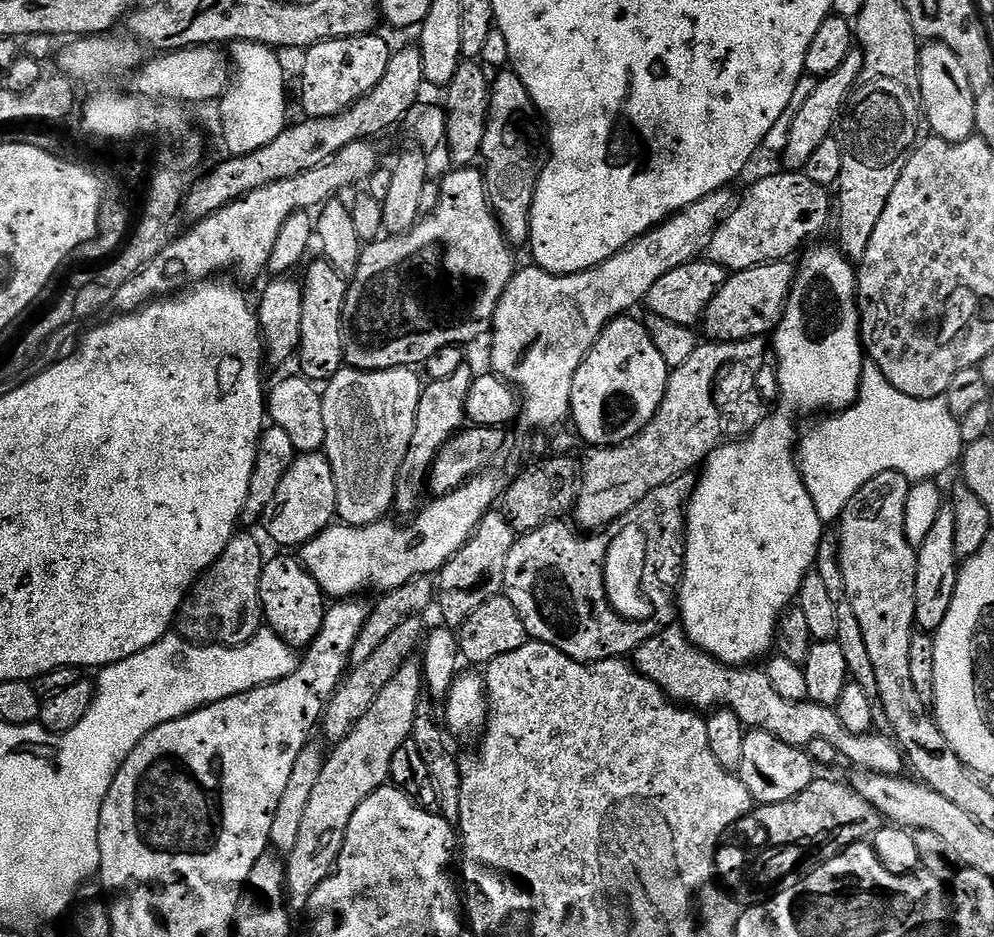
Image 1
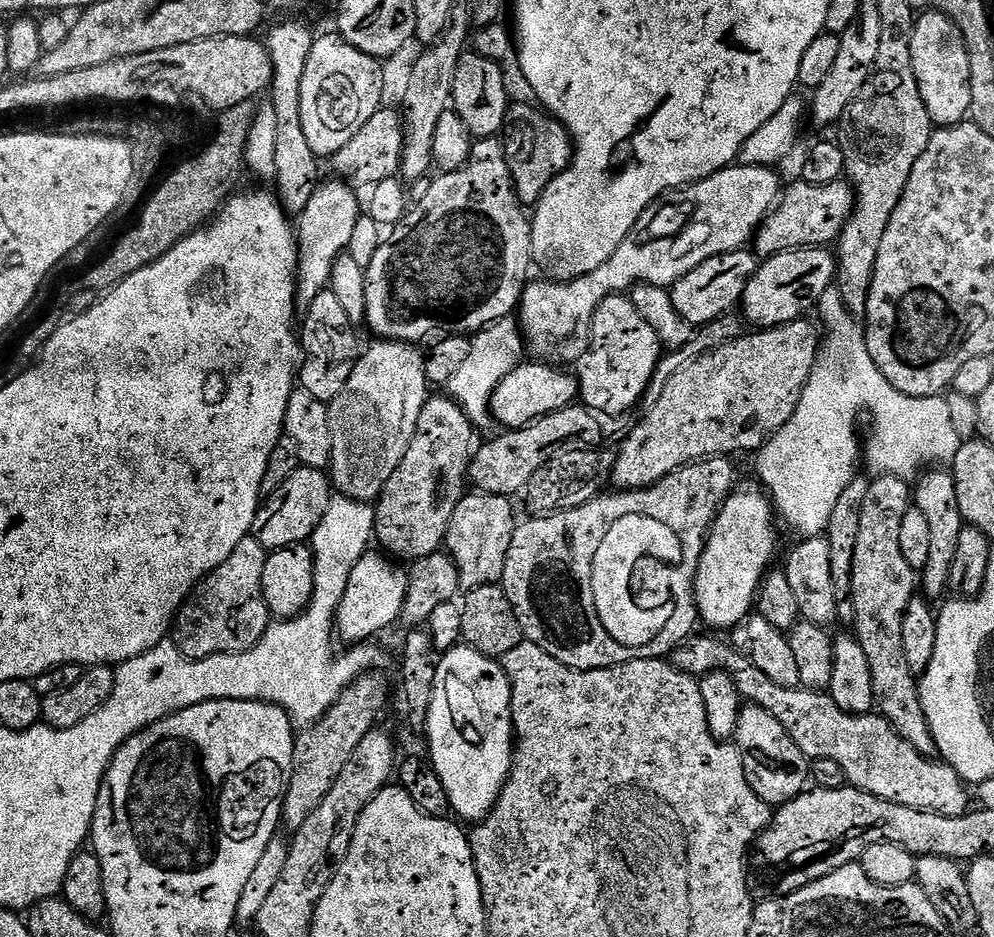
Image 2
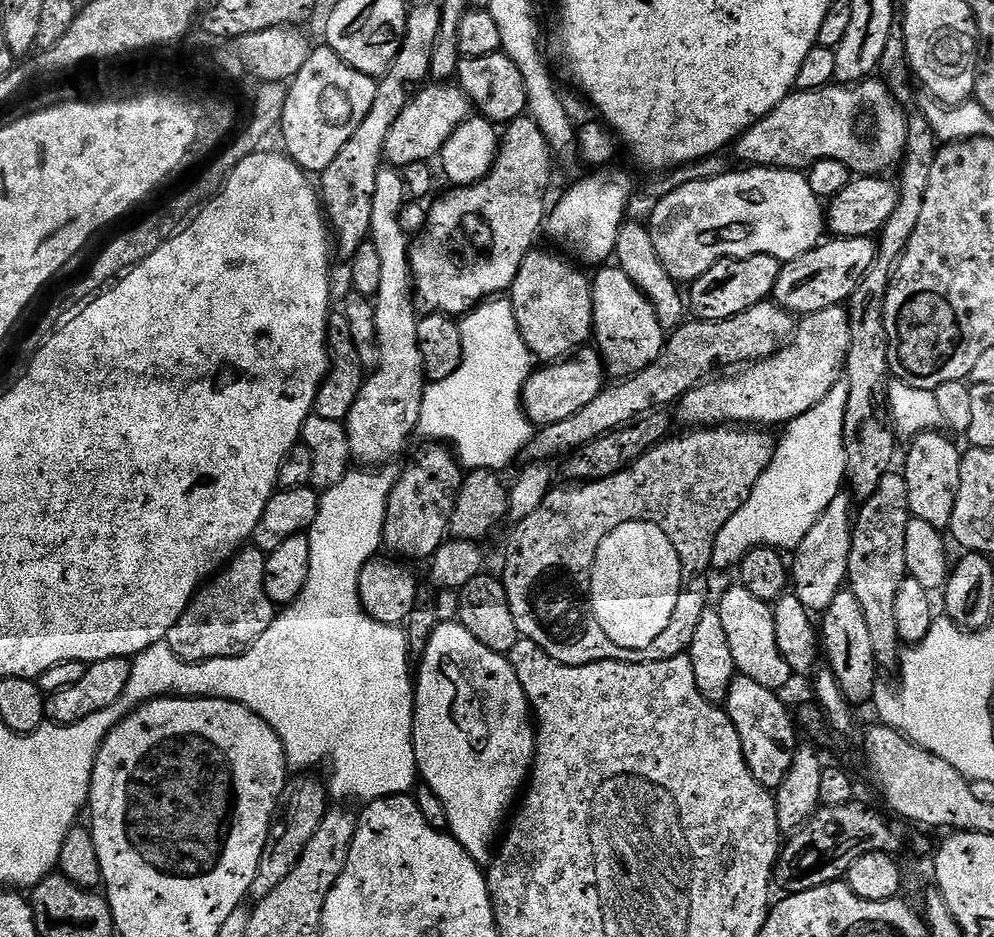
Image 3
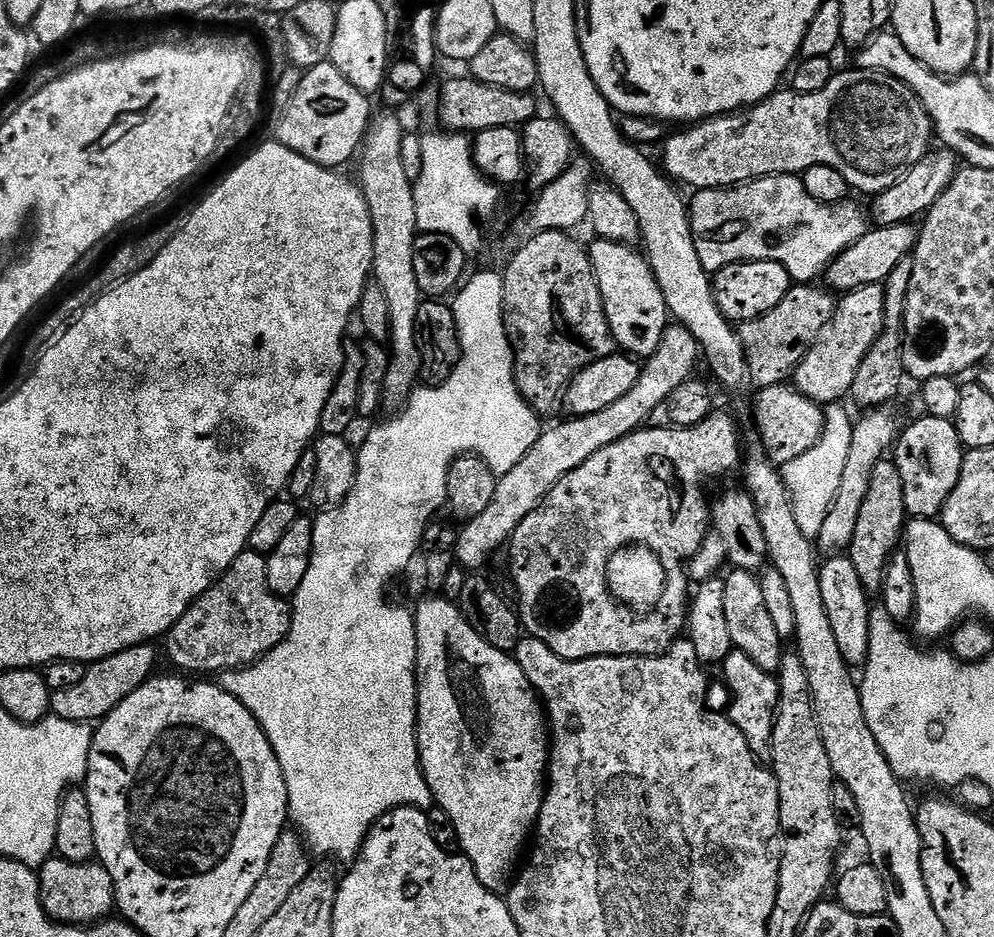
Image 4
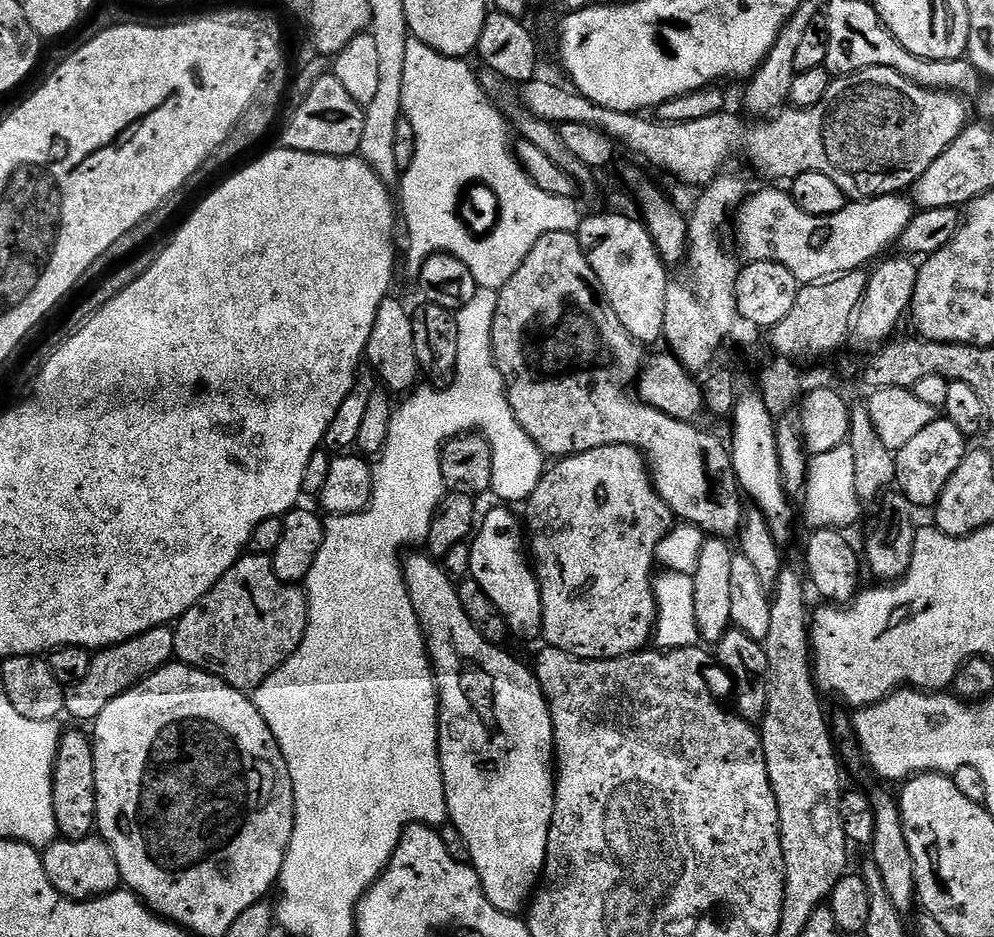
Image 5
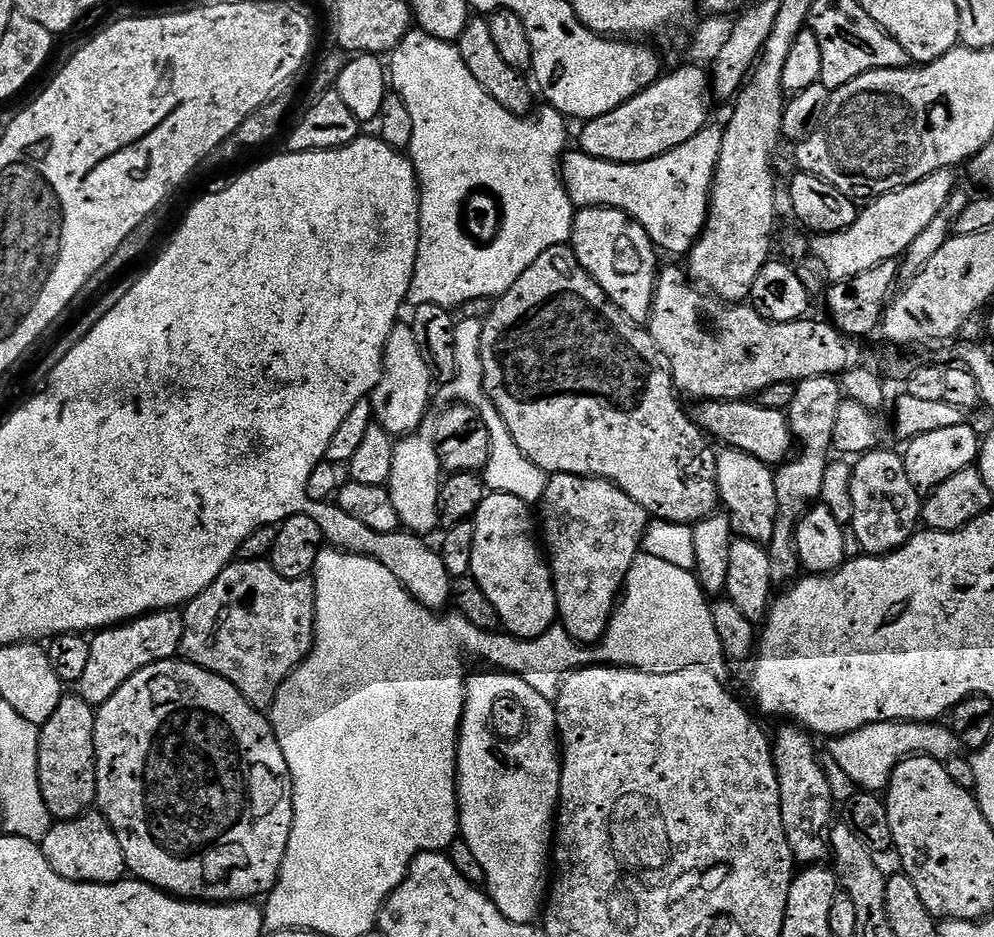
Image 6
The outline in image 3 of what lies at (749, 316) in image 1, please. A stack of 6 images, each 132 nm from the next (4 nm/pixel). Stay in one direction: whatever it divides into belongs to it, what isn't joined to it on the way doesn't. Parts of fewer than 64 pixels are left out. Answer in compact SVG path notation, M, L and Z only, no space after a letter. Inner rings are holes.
M867 236L832 238L820 243L814 250L787 261L781 267L778 282L772 291L775 303L800 318L818 310L843 305L852 297L866 270L870 270L876 260L876 245L877 241Z

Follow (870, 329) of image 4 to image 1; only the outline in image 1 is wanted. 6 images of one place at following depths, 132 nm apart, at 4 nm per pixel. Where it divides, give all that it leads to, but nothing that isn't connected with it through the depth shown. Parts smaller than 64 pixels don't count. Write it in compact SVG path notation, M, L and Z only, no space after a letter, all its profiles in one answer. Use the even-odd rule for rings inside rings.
M760 338L725 344L701 343L684 365L671 369L664 400L658 406L654 418L650 418L648 425L639 434L624 444L615 444L613 448L587 449L584 461L581 459L578 464L574 507L575 523L585 533L595 534L607 528L609 524L634 510L634 506L638 506L638 502L642 502L642 498L646 498L650 490L658 490L658 486L670 482L676 476L686 476L699 469L715 448L729 440L747 436L763 422L766 409L764 400L756 389L756 375L764 364L764 343Z

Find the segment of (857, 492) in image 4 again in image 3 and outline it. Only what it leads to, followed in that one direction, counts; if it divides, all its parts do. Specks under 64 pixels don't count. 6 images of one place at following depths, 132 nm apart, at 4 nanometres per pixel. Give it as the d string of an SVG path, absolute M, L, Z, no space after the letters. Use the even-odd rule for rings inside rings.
M840 491L826 506L826 510L810 526L810 534L794 550L796 556L790 560L790 588L796 597L813 614L823 614L834 602L839 592L845 591L850 566L850 546L854 523L854 500L847 491Z

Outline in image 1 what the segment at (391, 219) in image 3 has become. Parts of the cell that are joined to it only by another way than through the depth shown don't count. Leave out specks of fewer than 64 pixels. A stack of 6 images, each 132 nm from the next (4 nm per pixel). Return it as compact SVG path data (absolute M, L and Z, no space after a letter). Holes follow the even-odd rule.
M345 366L323 389L326 438L322 451L334 470L336 515L354 528L377 524L393 511L396 479L414 435L422 389L416 372L411 367L364 372Z

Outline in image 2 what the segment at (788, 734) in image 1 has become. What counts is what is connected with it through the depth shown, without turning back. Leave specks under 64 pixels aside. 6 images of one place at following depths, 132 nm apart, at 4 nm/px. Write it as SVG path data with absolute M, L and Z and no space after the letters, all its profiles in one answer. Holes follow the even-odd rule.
M693 634L679 644L670 657L671 663L678 670L697 678L711 672L728 672L738 686L741 701L756 704L778 718L778 723L790 738L794 738L794 742L798 742L798 750L802 750L809 761L830 758L838 762L851 787L898 806L914 806L914 810L930 810L947 816L960 816L969 811L970 788L966 781L943 760L918 754L918 750L898 735L883 716L846 714L846 710L842 710L827 692L778 686L778 682L773 682L764 671L754 666L751 656L733 648L727 639L715 640L712 636L700 635Z

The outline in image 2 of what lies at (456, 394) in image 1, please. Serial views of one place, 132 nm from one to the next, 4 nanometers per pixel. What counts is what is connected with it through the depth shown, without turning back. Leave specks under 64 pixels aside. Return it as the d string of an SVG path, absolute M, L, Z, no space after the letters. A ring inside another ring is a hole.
M434 394L423 404L406 455L374 506L374 536L389 555L417 560L443 547L450 518L468 488L468 468L476 444L474 434L472 421L451 397Z

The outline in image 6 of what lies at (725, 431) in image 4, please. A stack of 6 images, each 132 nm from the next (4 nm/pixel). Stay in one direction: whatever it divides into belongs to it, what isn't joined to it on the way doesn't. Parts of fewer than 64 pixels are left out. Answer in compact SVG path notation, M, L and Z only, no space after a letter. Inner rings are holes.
M561 472L549 475L544 498L538 505L538 524L542 529L546 559L552 570L556 591L556 615L559 623L572 635L576 643L595 646L606 634L608 621L612 619L634 558L641 555L644 531L648 529L649 523L648 511L638 506L638 502L634 502L630 494L626 494L609 480L593 480L586 476Z

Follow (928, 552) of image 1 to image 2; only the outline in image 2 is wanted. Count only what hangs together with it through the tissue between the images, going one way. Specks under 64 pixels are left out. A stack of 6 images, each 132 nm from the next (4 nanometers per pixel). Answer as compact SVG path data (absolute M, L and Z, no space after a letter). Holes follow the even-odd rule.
M925 471L914 484L914 506L922 510L930 526L930 558L926 558L926 566L922 570L922 592L929 601L936 602L943 592L949 591L950 566L954 566L954 554L958 550L958 534L962 534L962 530L966 527L962 510L958 510L958 486L951 471Z

